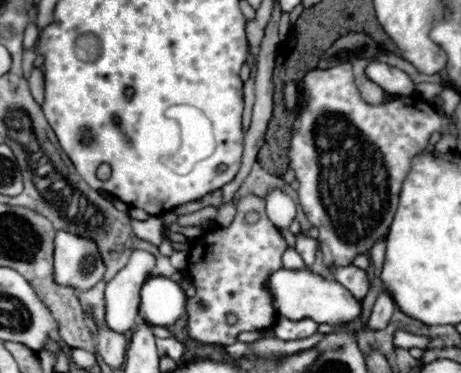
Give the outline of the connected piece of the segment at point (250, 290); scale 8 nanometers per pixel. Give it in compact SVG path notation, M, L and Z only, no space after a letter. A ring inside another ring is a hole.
M244 197L236 203L236 217L232 221L232 225L228 227L216 227L212 231L206 231L200 239L192 241L192 249L188 255L188 275L192 277L194 283L194 291L196 295L188 299L188 329L190 335L196 341L202 343L212 343L212 345L230 345L236 341L236 335L242 331L254 331L254 329L266 329L272 327L276 323L276 311L272 307L272 299L268 295L268 291L264 289L264 283L268 279L268 275L276 269L282 267L282 253L286 249L286 241L280 235L278 227L272 225L272 221L268 219L266 211L264 211L264 199L262 197ZM248 213L258 213L260 219L256 223L248 223L246 215ZM228 313L236 315L236 323L228 325L226 317Z

